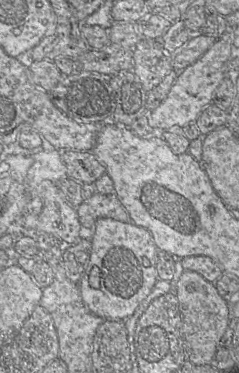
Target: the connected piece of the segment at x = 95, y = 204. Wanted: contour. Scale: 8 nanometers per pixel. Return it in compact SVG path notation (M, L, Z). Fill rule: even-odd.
M95 193L92 197L84 199L75 209L81 225L89 229L94 228L99 218L131 221L127 210L114 193L107 195Z

